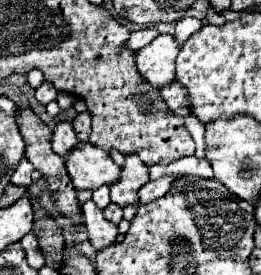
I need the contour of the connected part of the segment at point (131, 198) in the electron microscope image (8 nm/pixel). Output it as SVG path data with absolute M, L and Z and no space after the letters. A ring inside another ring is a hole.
M125 154L121 178L109 186L111 188L111 200L119 206L135 204L137 202L137 190L147 182L149 182L147 166L139 160L137 154Z

